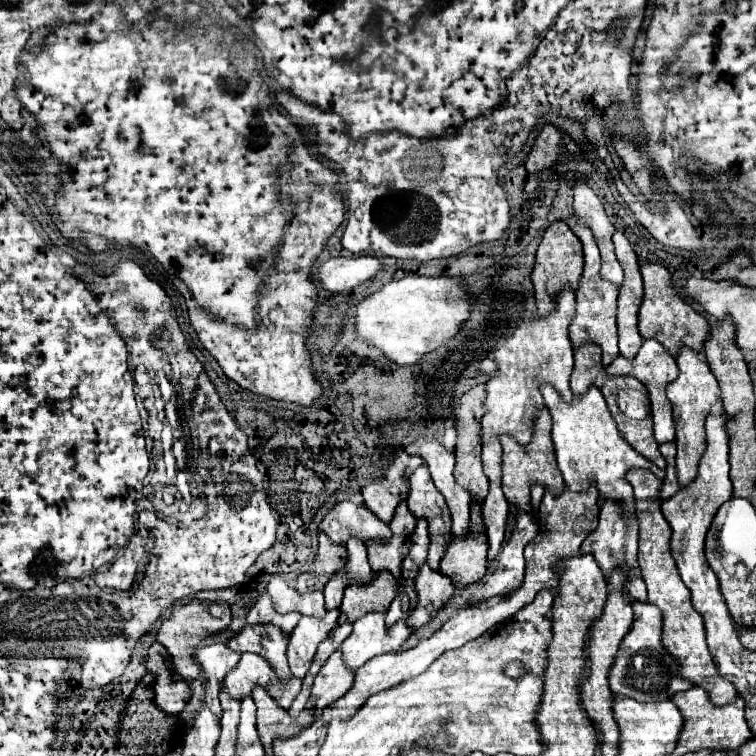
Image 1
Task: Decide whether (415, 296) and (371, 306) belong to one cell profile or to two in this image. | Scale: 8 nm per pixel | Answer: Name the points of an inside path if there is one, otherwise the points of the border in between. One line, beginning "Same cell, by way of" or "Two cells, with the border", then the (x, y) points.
Same cell, by way of (395, 311)

